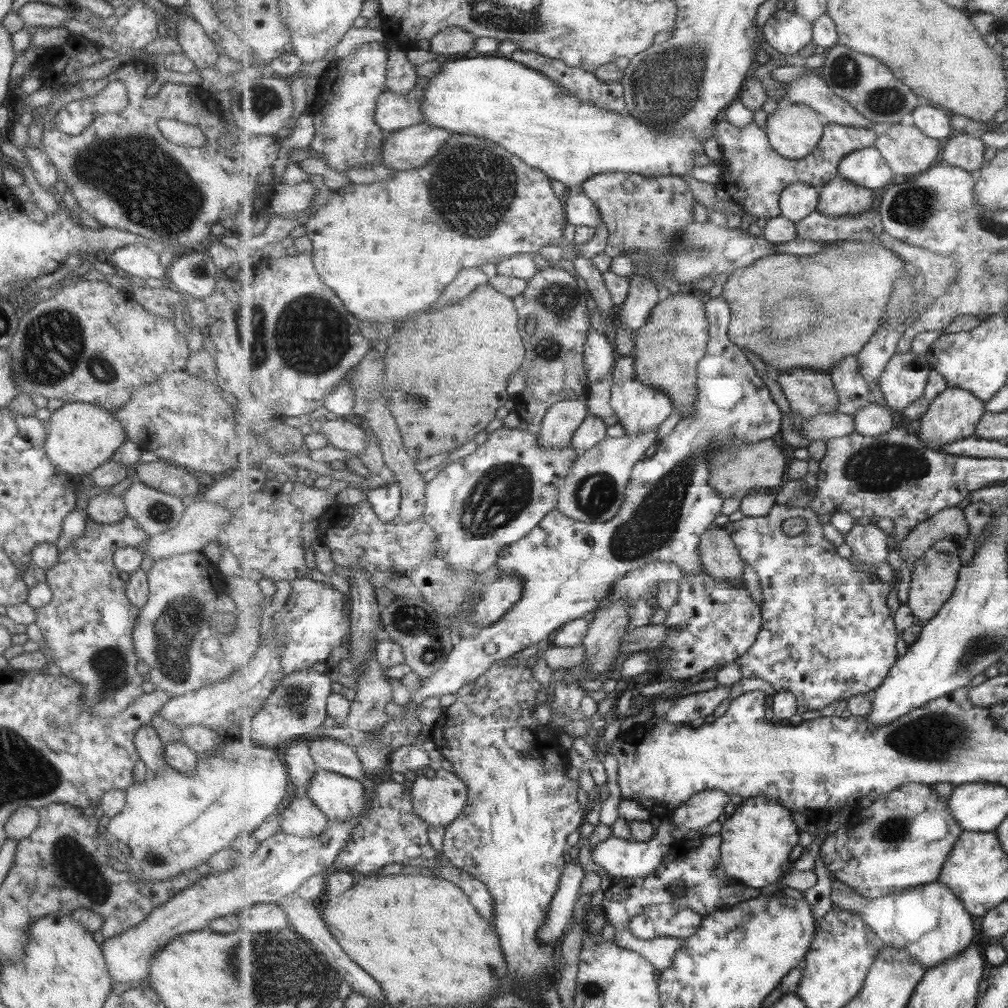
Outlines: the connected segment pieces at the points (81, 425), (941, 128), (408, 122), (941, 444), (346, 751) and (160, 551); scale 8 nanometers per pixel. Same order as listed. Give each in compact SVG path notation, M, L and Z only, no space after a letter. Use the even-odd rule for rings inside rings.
M85 402L64 403L61 408L53 410L45 425L47 436L44 452L47 460L76 480L82 475L89 475L93 469L110 460L115 450L127 439L121 424L111 413Z
M931 105L917 107L913 112L913 124L926 135L937 140L951 138L955 133L950 115L943 109Z
M420 76L409 93L397 94L385 91L380 96L376 119L386 134L426 122L422 102L429 85L430 78Z
M947 387L947 390L939 394L929 408L929 411L921 419L918 436L925 446L933 450L943 451L945 446L955 444L956 440L976 435L977 426L986 414L985 400L977 398L973 392L965 390L965 387Z
M314 737L309 745L319 769L343 774L359 781L366 775L366 768L360 756L355 753L355 748L339 738Z
M204 501L193 502L184 507L182 518L173 528L147 538L142 554L156 561L169 558L175 554L185 554L191 551L199 552L203 545L216 540L218 534L224 530L224 526L229 522L232 512L233 510L226 510L219 504Z

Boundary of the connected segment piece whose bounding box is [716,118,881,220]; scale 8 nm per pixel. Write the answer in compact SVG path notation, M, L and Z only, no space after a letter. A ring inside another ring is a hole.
M723 118L717 122L717 139L723 152L724 165L721 184L736 203L739 203L747 214L755 218L773 219L782 214L780 198L785 189L796 183L805 182L823 191L825 186L839 175L839 165L848 154L871 147L873 140L881 134L880 128L855 128L828 123L818 147L808 157L799 160L785 158L774 148L767 130L752 122L744 127L735 127Z

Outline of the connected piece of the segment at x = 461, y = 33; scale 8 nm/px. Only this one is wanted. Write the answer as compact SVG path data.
M450 26L431 38L429 51L435 55L472 55L477 37L460 26Z

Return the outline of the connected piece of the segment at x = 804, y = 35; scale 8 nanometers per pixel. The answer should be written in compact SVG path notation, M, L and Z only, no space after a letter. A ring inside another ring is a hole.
M795 10L775 11L762 30L768 44L785 56L797 54L814 42L814 23L807 22Z

